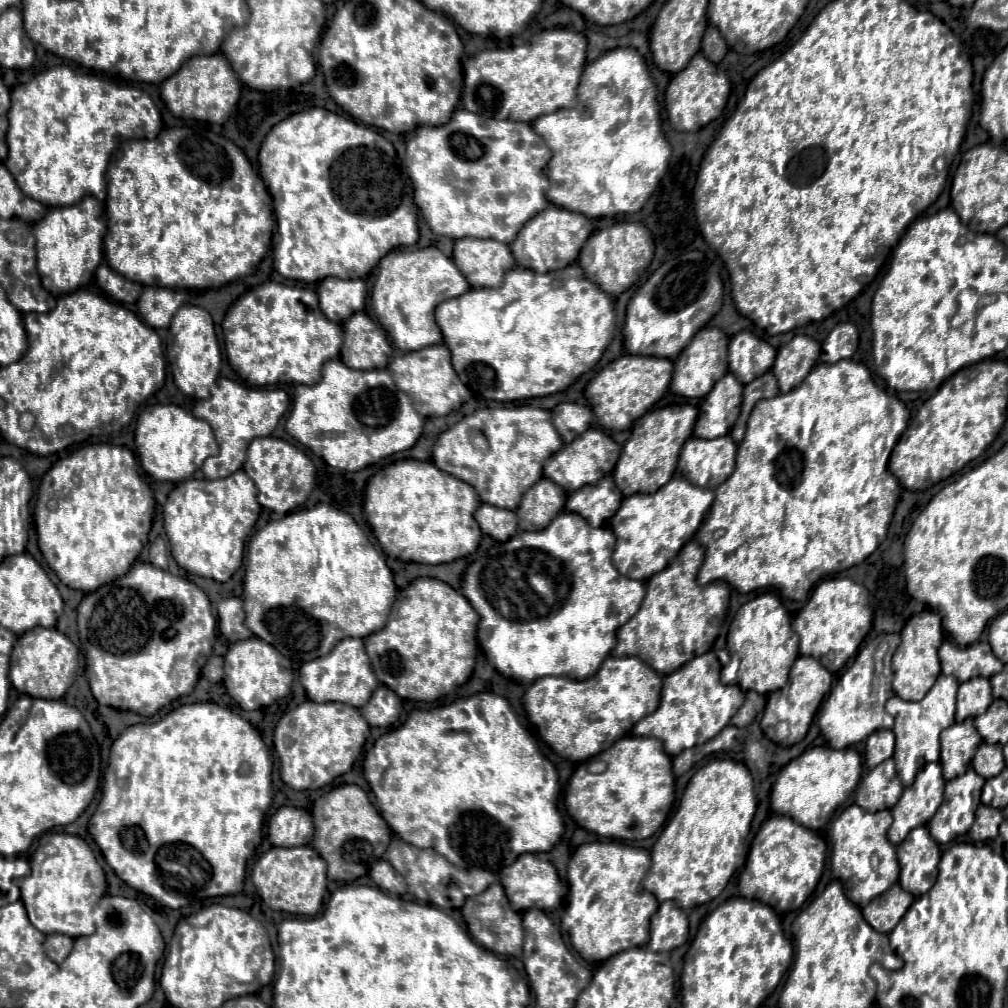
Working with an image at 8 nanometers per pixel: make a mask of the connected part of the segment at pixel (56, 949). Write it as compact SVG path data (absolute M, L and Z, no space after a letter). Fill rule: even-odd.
M47 935L43 947L45 947L45 955L57 965L61 965L73 947L73 939L67 935Z

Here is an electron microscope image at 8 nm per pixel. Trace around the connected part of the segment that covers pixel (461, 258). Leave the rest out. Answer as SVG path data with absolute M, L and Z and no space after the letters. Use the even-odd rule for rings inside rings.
M475 237L455 241L453 261L471 287L499 287L505 271L515 267L509 245Z

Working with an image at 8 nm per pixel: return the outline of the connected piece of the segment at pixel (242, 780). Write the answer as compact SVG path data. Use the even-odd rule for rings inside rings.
M191 703L191 705L181 705L175 711L171 711L167 717L163 717L157 723L139 723L127 727L111 745L111 755L109 755L109 765L105 769L103 777L103 797L89 819L89 833L103 851L105 861L115 869L117 877L123 879L129 887L137 889L139 893L145 893L165 907L179 909L189 905L189 895L195 897L219 897L219 895L237 895L243 889L243 879L246 876L248 860L254 855L256 848L263 839L261 831L266 814L272 804L272 761L269 759L267 745L263 743L259 731L249 721L239 717L233 709L229 707L219 707L215 703Z

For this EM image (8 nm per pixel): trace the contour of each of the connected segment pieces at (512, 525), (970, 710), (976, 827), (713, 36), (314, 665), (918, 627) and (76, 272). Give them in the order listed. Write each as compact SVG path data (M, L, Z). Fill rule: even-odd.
M479 505L475 511L475 519L483 533L493 537L495 541L511 539L517 531L517 515L509 509L499 509L493 505Z
M975 677L969 683L961 683L957 691L955 721L961 723L967 717L977 717L987 711L989 703L993 701L989 679Z
M981 805L977 807L977 815L975 815L975 823L969 831L971 839L974 842L985 842L989 839L995 839L999 833L999 825L1001 825L1003 813L1001 809L989 807L989 805Z
M713 25L707 27L705 37L703 37L703 43L701 43L701 51L703 51L703 55L705 55L709 61L713 61L713 63L719 63L719 61L725 57L725 53L727 53L727 43L725 43L725 39L721 37L721 33L717 31L717 27L713 27Z
M343 639L329 655L303 663L299 669L299 679L311 701L315 703L339 701L339 703L349 703L353 707L363 707L379 685L377 677L373 675L369 657L365 653L363 639Z
M923 611L911 617L905 625L905 643L903 643L903 629L901 629L901 643L893 655L893 693L905 701L921 701L927 691L933 687L937 677L941 675L939 665L939 647L944 640L941 617L933 611Z
M85 197L77 205L69 207L53 207L49 213L35 223L33 235L37 239L37 273L41 277L43 287L53 295L65 295L81 285L87 285L93 277L95 269L103 261L103 235L107 223L103 213L103 203Z

